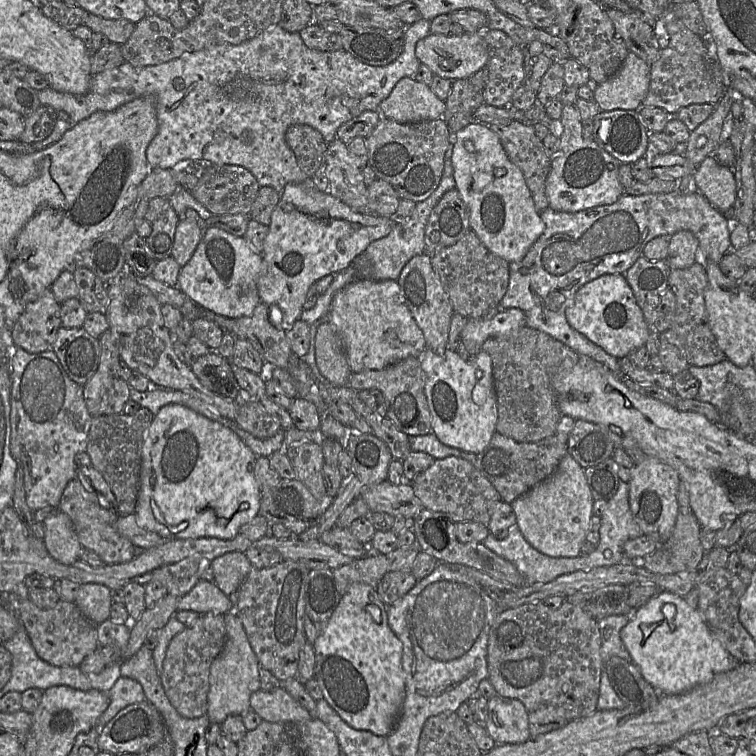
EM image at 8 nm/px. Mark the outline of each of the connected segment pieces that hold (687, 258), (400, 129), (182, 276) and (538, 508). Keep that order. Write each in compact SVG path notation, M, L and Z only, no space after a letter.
M681 230L669 236L666 262L671 269L684 269L696 263L699 241L688 230Z
M382 117L372 133L365 138L368 150L368 165L376 178L388 182L400 199L421 202L437 189L444 171L445 154L455 142L455 133L450 133L442 119L400 123Z
M208 227L203 230L203 236L191 259L181 267L177 287L198 305L228 318L250 316L260 303L257 291L257 278L261 271L261 254L255 253L244 237L234 236L220 228Z
M567 453L551 476L514 499L511 506L521 533L535 549L553 557L576 557L582 555L581 546L586 540L590 521L594 515L594 502L585 469Z

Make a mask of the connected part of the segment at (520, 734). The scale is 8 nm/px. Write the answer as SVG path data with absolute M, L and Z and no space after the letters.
M497 694L488 699L487 716L482 725L497 744L521 744L531 739L528 715L528 710L519 700Z

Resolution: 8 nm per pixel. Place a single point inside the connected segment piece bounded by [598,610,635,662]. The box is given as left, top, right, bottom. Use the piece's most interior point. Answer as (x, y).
(610, 627)

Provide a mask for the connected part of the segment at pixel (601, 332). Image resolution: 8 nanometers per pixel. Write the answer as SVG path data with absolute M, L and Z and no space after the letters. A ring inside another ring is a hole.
M605 274L584 284L565 314L573 329L617 359L645 346L652 330L623 274Z

